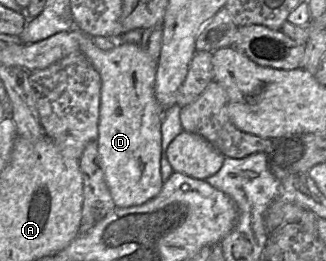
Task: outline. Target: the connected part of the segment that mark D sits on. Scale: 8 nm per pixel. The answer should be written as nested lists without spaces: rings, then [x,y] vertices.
[[[84,33],[79,34],[78,42],[80,52],[92,63],[93,67],[99,73],[99,76],[101,78],[101,95],[100,95],[97,147],[98,147],[100,166],[103,170],[104,178],[110,191],[111,197],[116,207],[127,208],[131,206],[142,205],[147,201],[156,197],[161,191],[163,185],[160,170],[160,140],[161,140],[161,121],[164,109],[157,101],[154,92],[157,61],[155,61],[149,54],[147,54],[140,47],[139,44],[122,43],[110,50],[102,50],[95,45],[92,37],[89,37]]]

